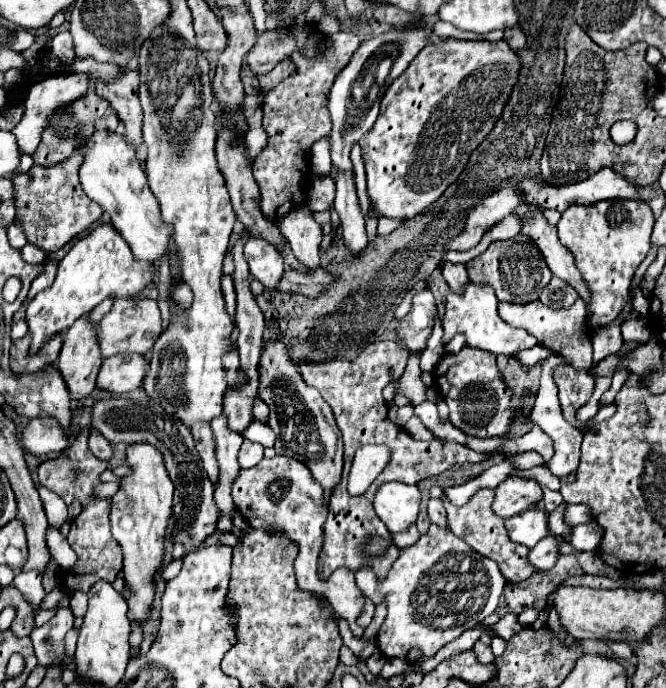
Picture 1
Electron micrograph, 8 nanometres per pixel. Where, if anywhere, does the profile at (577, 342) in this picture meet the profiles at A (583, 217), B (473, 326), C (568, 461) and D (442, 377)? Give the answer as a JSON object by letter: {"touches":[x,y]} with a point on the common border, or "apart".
{"A":{"touches":[587,314]},"B":{"touches":[514,325]},"C":{"touches":[561,357]},"D":"apart"}

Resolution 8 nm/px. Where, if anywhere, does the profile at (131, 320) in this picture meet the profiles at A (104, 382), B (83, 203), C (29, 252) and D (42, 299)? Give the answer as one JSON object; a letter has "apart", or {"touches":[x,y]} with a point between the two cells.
{"A":{"touches":[125,353]},"B":"apart","C":"apart","D":{"touches":[123,296]}}

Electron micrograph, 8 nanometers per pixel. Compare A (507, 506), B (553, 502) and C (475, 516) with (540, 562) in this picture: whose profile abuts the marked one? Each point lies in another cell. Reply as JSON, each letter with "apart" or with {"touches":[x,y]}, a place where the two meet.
{"A":"apart","B":"apart","C":{"touches":[530,561]}}

